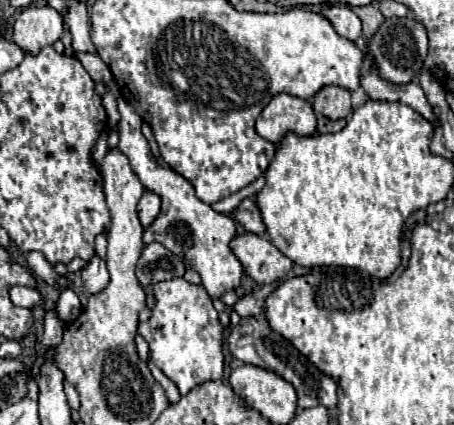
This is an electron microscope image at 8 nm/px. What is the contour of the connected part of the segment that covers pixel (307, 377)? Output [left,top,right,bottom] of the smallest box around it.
[230,318,338,408]

